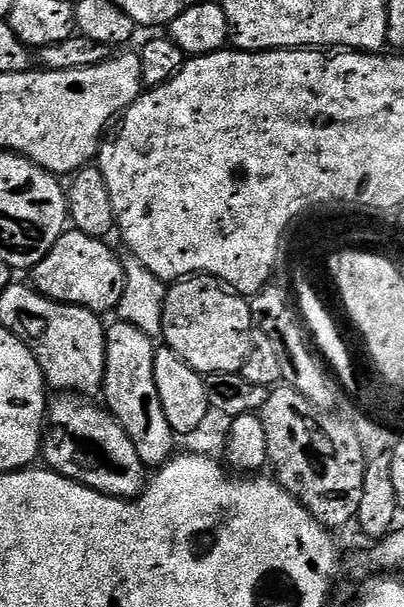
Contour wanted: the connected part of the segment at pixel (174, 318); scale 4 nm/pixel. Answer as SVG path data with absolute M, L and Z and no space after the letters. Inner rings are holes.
M199 274L171 283L167 287L161 339L165 347L171 348L189 368L202 373L203 377L209 378L216 374L228 374L229 372L241 373L250 353L250 342L255 328L247 297L235 294L225 287L221 280Z

